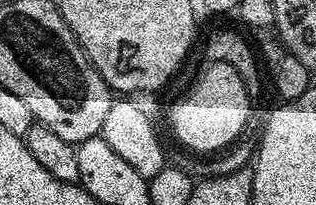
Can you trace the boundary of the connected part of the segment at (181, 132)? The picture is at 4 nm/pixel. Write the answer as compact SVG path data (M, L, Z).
M221 62L212 63L208 68L189 94L183 95L169 110L169 126L174 136L197 154L213 154L231 145L249 122L251 99L239 72Z

